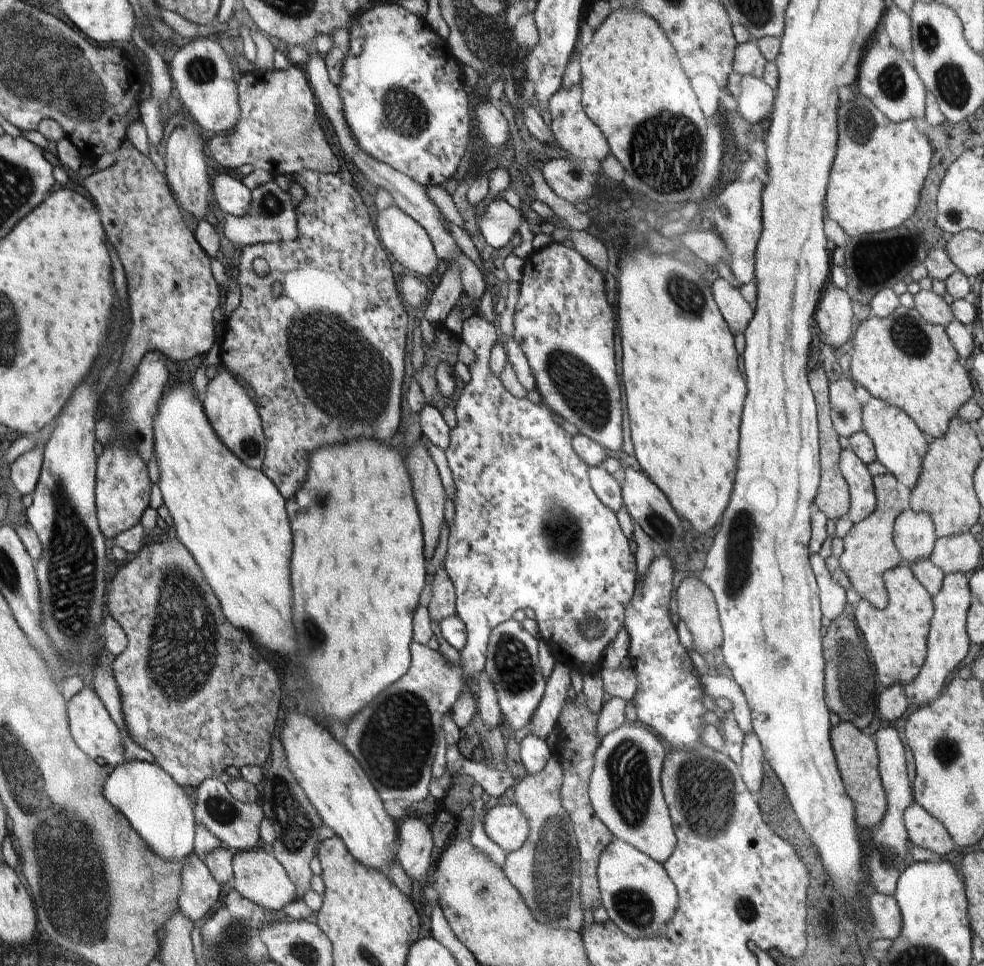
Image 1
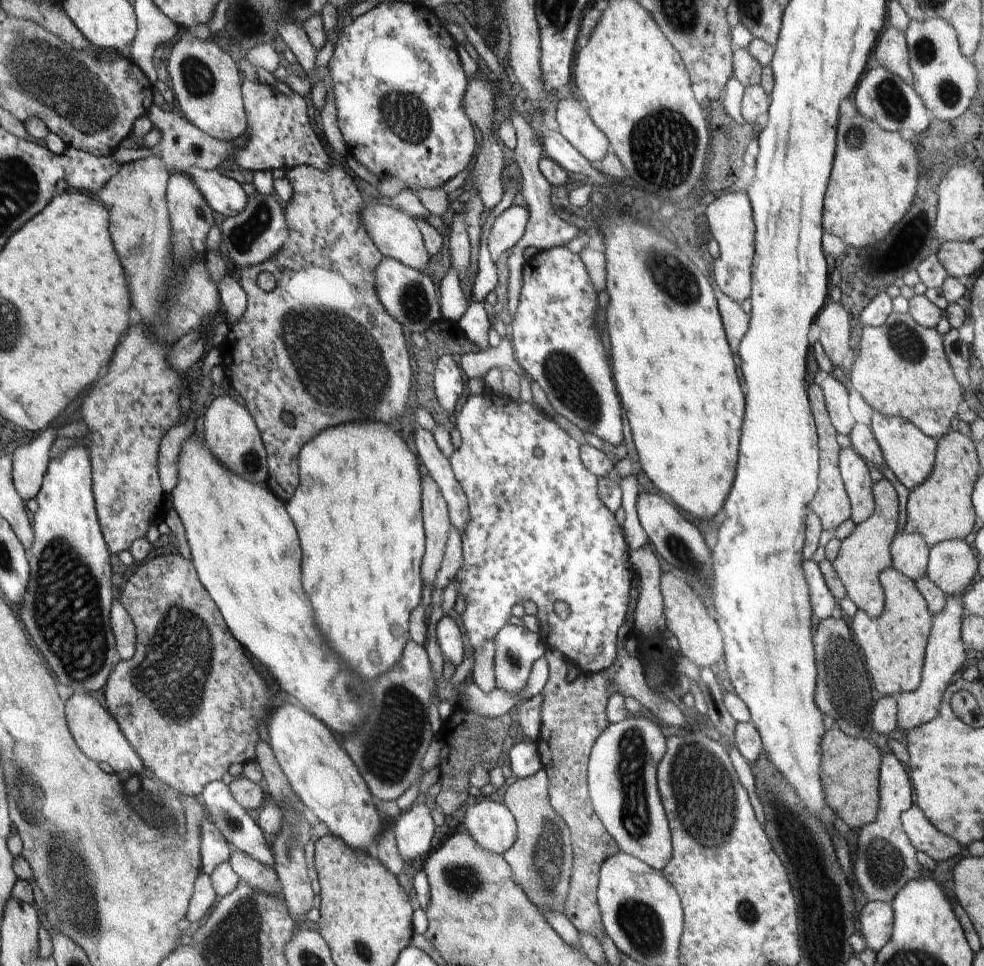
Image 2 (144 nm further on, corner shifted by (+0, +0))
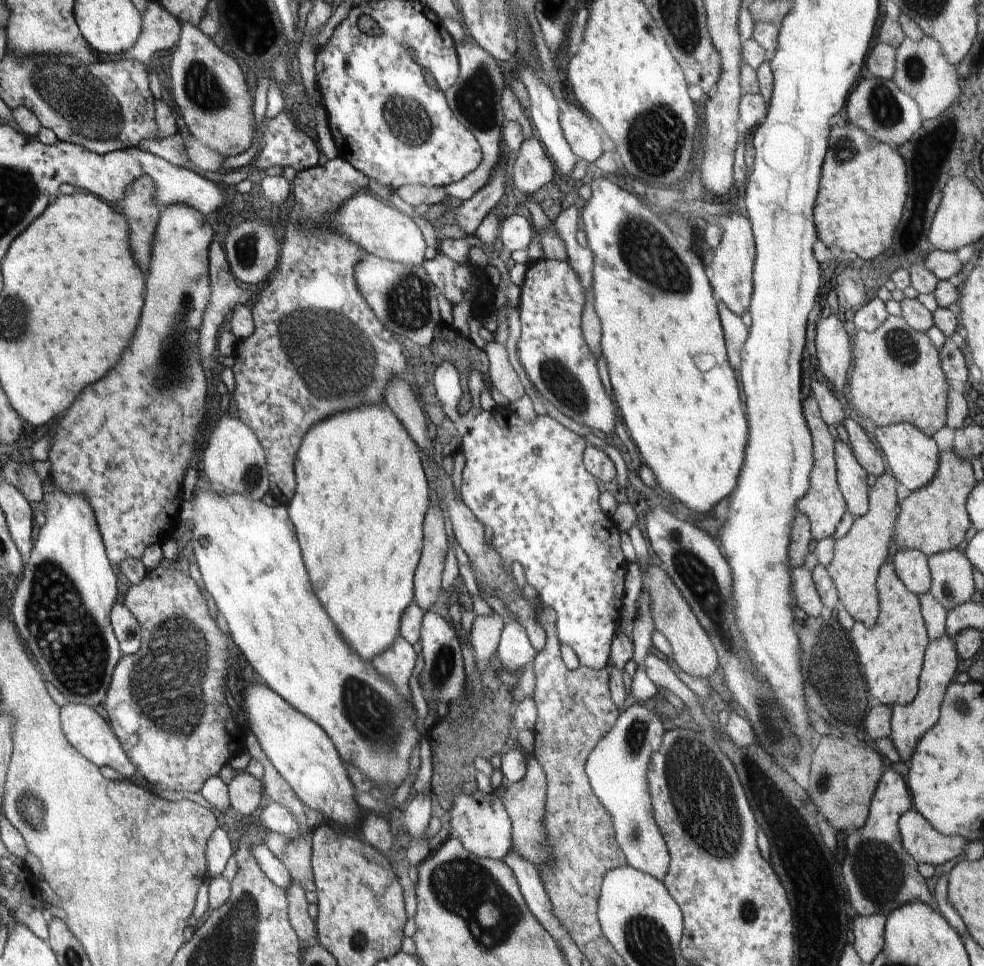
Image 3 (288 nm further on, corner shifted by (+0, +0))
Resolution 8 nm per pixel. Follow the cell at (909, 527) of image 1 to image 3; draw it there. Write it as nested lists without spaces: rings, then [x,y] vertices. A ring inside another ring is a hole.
[[[897,550],[891,562],[895,568],[895,576],[911,594],[919,598],[931,590],[931,572],[929,572],[929,564],[923,552],[917,552],[917,550],[899,552]]]

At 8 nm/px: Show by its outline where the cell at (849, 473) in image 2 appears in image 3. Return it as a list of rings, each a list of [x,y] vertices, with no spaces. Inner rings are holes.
[[[833,438],[833,456],[835,456],[835,468],[837,468],[837,484],[839,484],[839,490],[841,490],[841,496],[845,498],[845,504],[847,504],[847,512],[853,516],[853,518],[861,518],[867,510],[869,510],[869,486],[865,484],[867,482],[867,472],[859,466],[859,462],[855,460],[851,448],[847,448],[841,440],[835,440]]]

